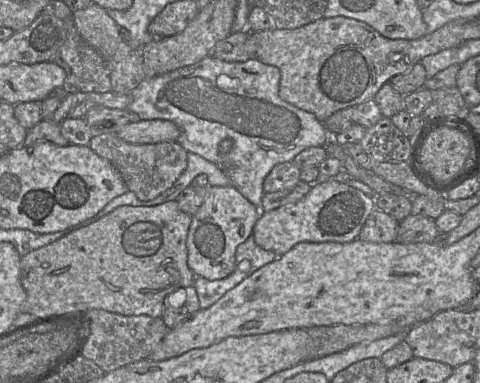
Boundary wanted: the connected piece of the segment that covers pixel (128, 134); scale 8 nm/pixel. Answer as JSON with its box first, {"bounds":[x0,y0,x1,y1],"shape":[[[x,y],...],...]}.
{"bounds":[116,119,180,144],"shape":[[[141,119],[138,122],[123,126],[116,135],[120,139],[130,143],[150,144],[164,141],[177,141],[180,135],[180,129],[172,121]]]}

